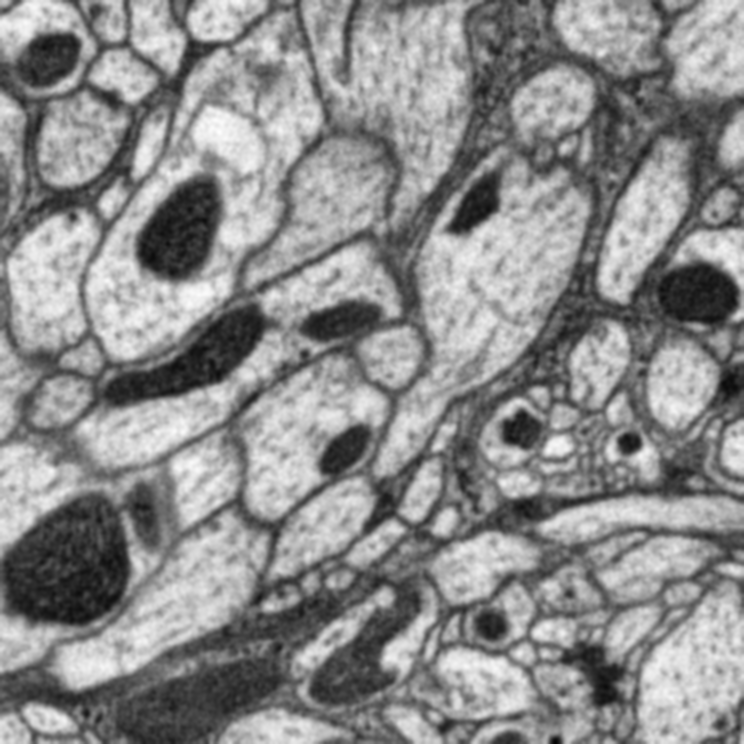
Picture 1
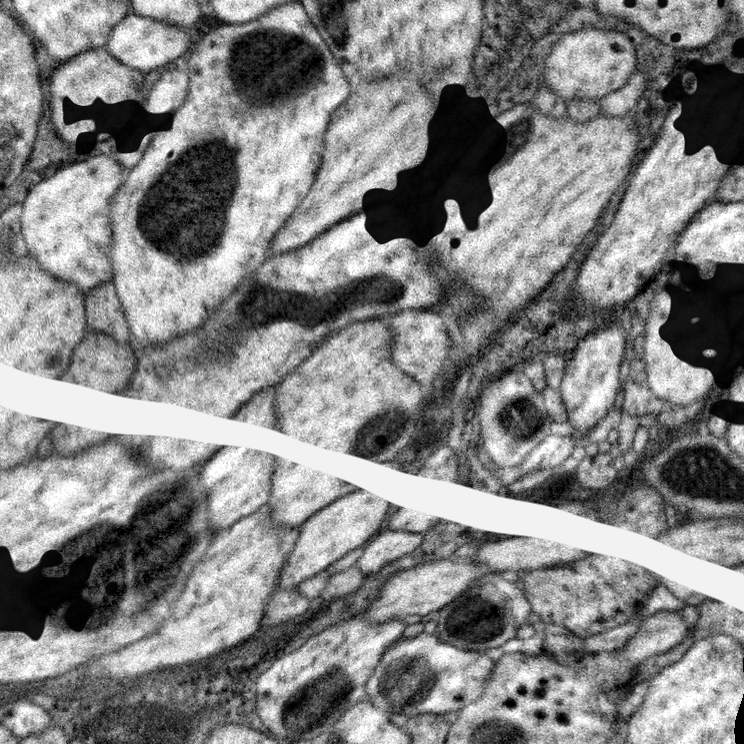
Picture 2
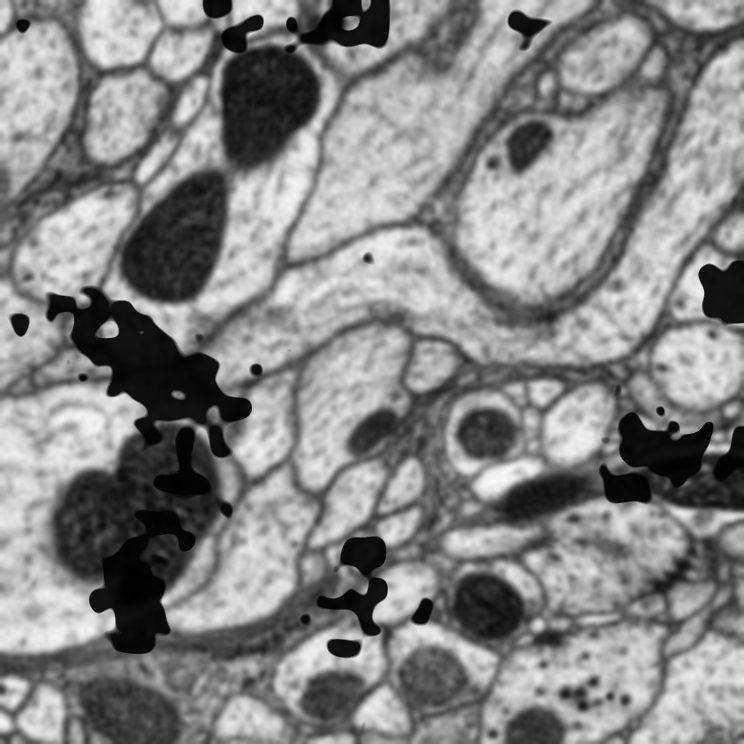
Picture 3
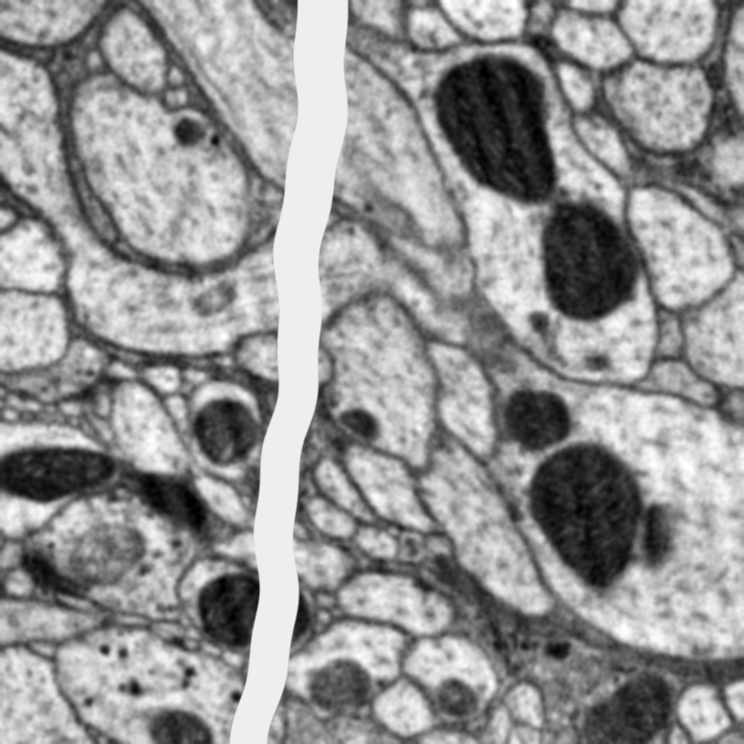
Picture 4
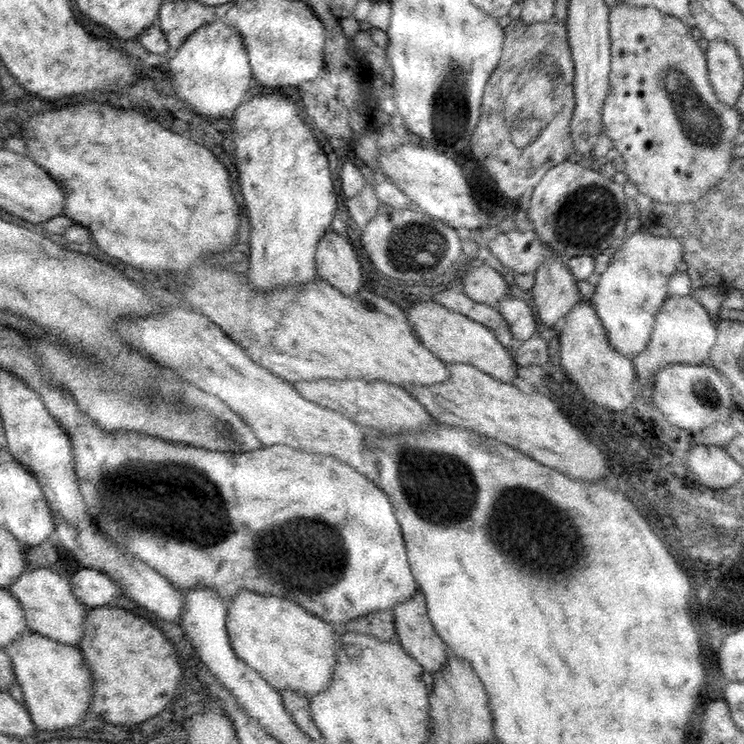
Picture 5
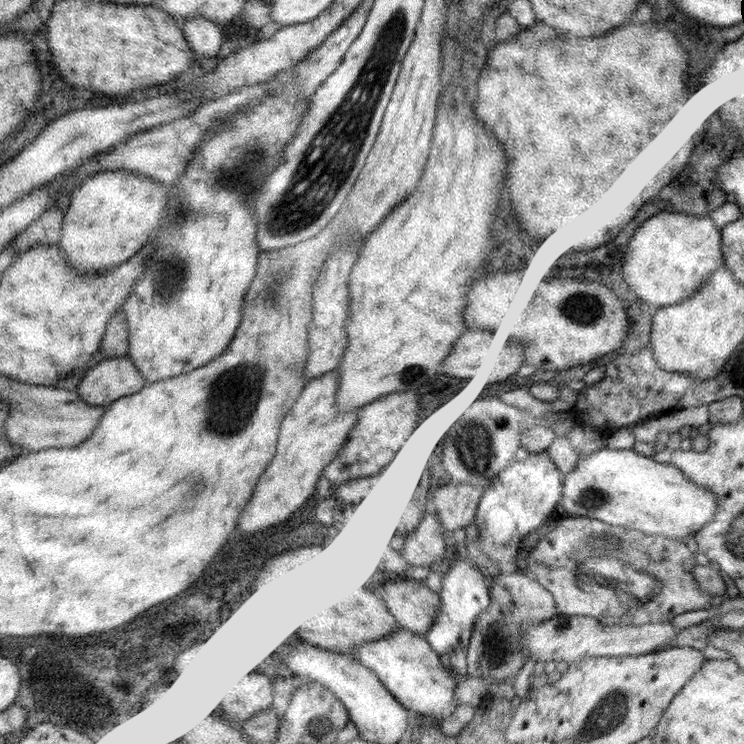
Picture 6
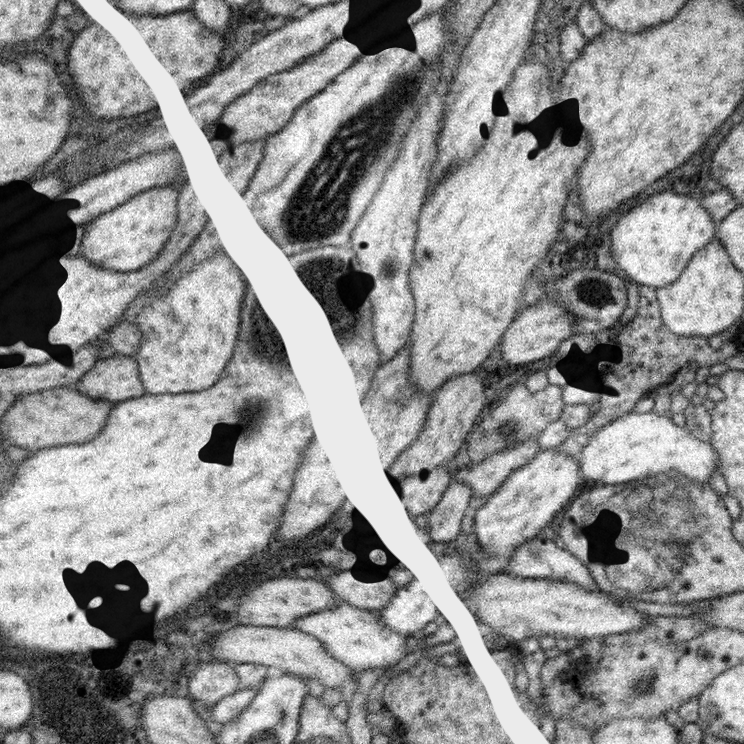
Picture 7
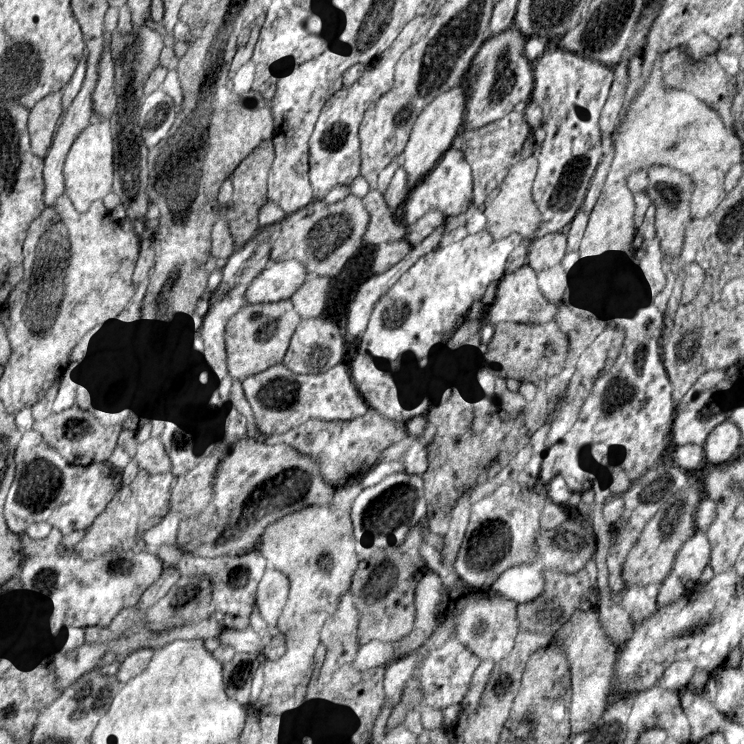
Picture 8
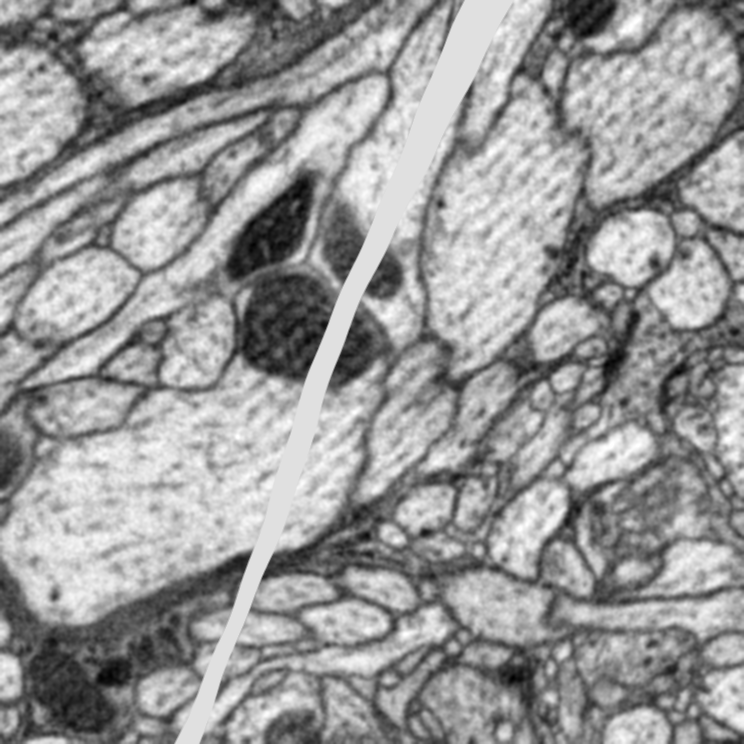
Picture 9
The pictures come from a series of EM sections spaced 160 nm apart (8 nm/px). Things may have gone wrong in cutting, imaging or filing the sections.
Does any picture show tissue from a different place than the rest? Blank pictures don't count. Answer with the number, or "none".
8

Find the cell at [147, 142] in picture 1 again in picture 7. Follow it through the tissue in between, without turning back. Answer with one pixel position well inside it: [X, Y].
[214, 11]

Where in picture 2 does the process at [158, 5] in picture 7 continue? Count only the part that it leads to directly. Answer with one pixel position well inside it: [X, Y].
[72, 16]

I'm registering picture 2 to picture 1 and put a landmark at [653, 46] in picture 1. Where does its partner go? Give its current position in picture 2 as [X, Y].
[682, 28]

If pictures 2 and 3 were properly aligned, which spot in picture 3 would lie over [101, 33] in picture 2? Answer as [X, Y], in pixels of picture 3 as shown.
[132, 58]

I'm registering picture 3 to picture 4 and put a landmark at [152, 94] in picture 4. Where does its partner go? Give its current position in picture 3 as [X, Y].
[593, 82]

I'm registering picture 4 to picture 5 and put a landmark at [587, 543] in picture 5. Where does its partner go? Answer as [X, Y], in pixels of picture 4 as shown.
[585, 557]

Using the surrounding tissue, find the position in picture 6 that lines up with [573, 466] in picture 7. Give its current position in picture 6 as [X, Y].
[543, 496]

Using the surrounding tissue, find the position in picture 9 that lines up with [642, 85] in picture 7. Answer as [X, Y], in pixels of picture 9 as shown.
[614, 118]

